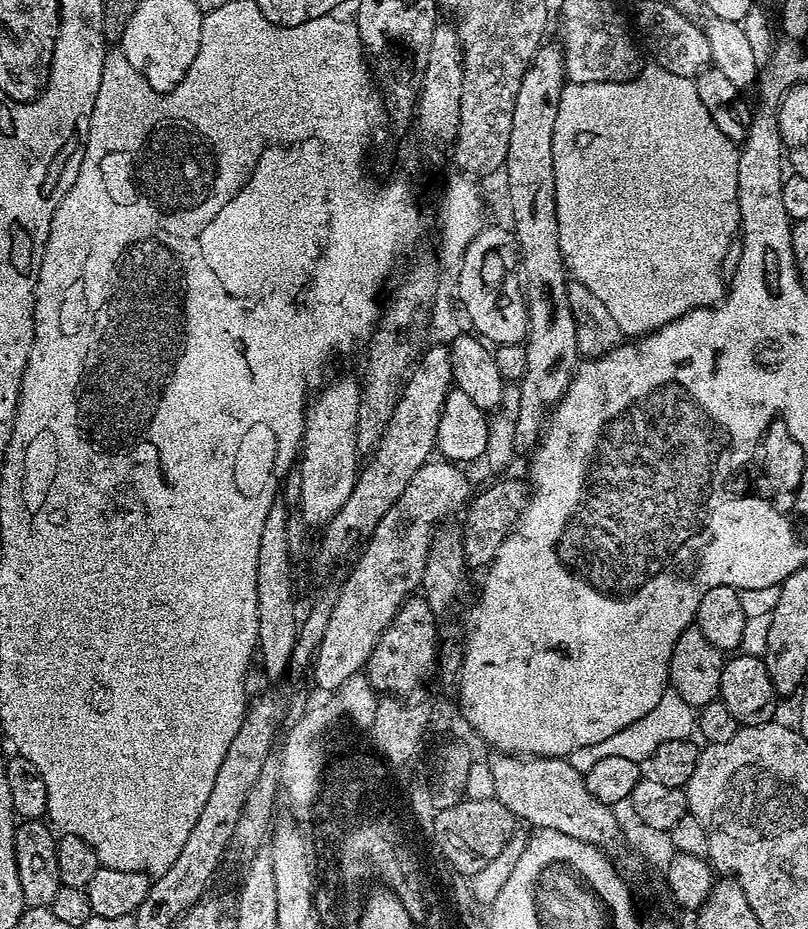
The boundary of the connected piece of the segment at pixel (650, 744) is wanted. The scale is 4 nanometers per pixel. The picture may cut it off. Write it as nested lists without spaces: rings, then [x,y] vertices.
[[[666,690],[662,698],[658,698],[658,706],[654,706],[654,710],[646,714],[646,718],[638,718],[638,722],[631,724],[628,730],[618,730],[618,734],[610,734],[606,742],[598,742],[594,746],[582,746],[566,758],[570,766],[574,766],[574,770],[582,773],[588,772],[590,766],[594,766],[594,762],[602,762],[602,758],[641,758],[640,756],[651,758],[654,750],[658,750],[662,742],[689,739],[697,724],[697,713],[687,706],[678,706],[675,692]]]

